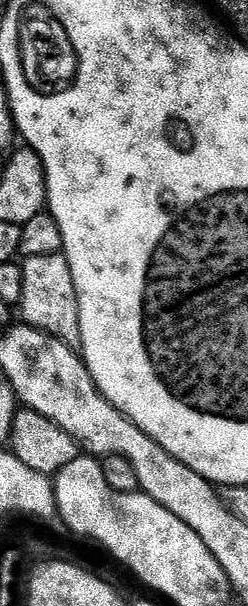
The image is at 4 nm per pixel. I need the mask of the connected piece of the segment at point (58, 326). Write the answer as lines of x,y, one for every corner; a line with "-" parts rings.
61,253
27,257
23,263
23,298
20,303
21,319
32,328
49,332
77,345
80,340
77,292
74,290
69,262

